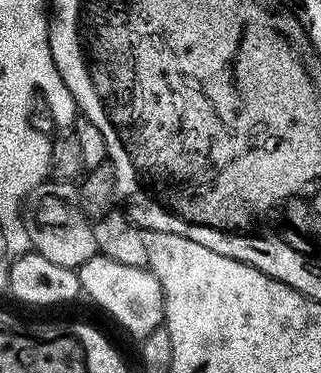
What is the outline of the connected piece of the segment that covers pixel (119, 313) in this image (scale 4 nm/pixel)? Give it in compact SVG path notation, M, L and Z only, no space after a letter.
M98 256L84 262L77 270L77 275L81 281L81 294L89 297L99 309L106 310L127 333L134 334L134 339L146 338L151 331L162 325L165 317L165 297L161 291L159 280L154 276L152 270L143 266L119 264L119 260Z

